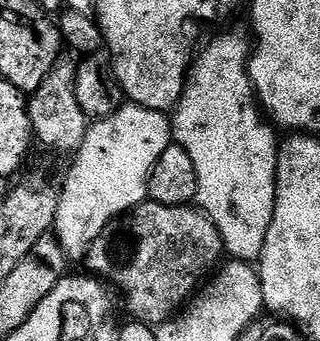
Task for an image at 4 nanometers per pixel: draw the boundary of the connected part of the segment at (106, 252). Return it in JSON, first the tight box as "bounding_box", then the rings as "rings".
{"bounding_box":[87,201,223,325],"rings":[[[146,201],[106,225],[103,233],[99,233],[99,237],[95,237],[95,241],[89,246],[87,264],[89,263],[88,270],[94,276],[116,288],[119,295],[121,290],[121,295],[125,298],[125,307],[133,314],[130,316],[136,322],[160,325],[170,322],[188,304],[202,286],[206,276],[222,262],[222,259],[223,248],[219,231],[204,211],[193,205],[168,207]]]}

